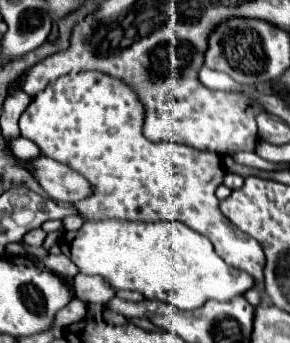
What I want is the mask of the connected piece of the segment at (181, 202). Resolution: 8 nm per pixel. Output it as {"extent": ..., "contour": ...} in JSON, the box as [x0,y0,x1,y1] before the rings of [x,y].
{"extent":[19,74,265,284],"contour":[[[67,74],[51,82],[19,118],[21,136],[39,144],[45,156],[67,164],[87,176],[95,186],[91,198],[75,206],[85,220],[123,218],[123,220],[177,220],[207,236],[219,256],[247,272],[257,284],[263,284],[265,254],[257,240],[241,232],[219,212],[215,198],[225,170],[221,156],[199,152],[183,144],[149,144],[141,134],[143,106],[135,92],[121,80],[99,74]]]}

